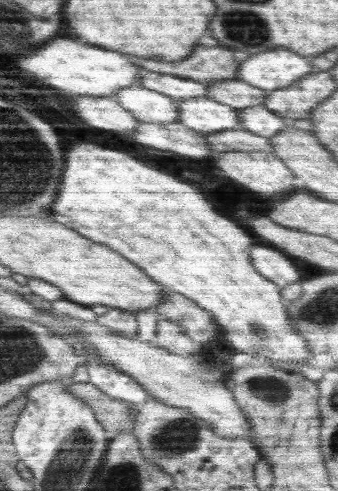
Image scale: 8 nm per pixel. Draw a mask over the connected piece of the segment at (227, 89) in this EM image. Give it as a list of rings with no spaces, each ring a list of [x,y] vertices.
[[[236,78],[206,84],[206,97],[236,110],[238,108],[263,106],[263,99],[268,93],[267,90],[258,89],[258,87],[244,83]]]

